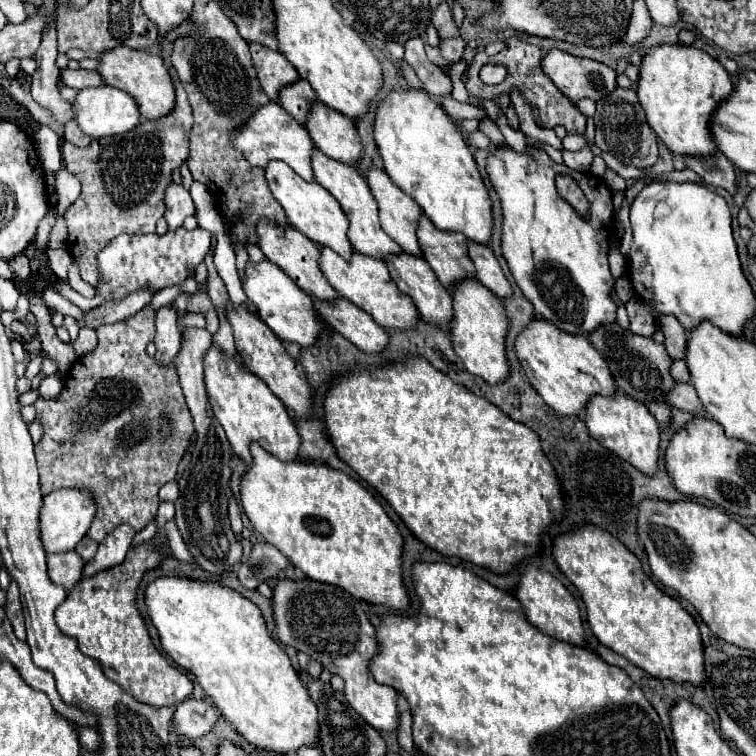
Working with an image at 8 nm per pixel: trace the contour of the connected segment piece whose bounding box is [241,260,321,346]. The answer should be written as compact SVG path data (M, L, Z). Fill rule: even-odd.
M247 260L245 264L245 276L241 278L243 292L247 294L247 300L255 304L257 316L261 322L265 322L281 340L295 342L299 346L311 346L315 344L321 324L319 316L315 314L311 298L275 264L269 260L263 260L259 264Z

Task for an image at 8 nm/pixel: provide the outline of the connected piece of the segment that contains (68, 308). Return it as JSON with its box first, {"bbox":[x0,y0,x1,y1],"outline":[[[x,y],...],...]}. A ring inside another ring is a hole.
{"bbox":[41,286,83,318],"outline":[[[47,286],[47,288],[43,290],[41,298],[43,298],[45,306],[47,306],[51,312],[59,312],[59,314],[63,314],[63,316],[73,316],[73,318],[81,318],[81,316],[83,316],[83,310],[81,310],[81,308],[77,308],[75,304],[71,304],[65,296],[61,296],[61,294],[59,294],[55,288],[51,288],[51,286]]]}

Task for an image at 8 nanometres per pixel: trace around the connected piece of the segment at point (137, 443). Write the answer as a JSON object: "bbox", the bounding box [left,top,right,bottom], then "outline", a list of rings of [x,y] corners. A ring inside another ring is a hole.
{"bbox":[35,306,195,544],"outline":[[[145,306],[133,318],[101,326],[97,330],[99,344],[93,354],[85,354],[75,360],[73,368],[65,378],[65,386],[57,398],[37,398],[35,410],[37,420],[43,424],[43,438],[35,446],[39,478],[41,478],[41,494],[51,494],[61,488],[85,490],[91,494],[97,504],[95,520],[87,532],[87,538],[97,544],[103,542],[115,526],[129,524],[135,532],[141,532],[157,514],[159,506],[159,488],[175,480],[177,466],[185,454],[191,434],[195,432],[189,408],[185,404],[179,376],[171,368],[159,366],[147,352],[145,346],[155,336],[155,312],[151,306]],[[165,414],[173,422],[173,434],[169,440],[159,440],[157,418]]]}

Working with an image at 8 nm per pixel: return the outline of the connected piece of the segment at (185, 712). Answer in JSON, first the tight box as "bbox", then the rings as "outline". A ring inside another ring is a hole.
{"bbox":[171,698,219,742],"outline":[[[187,698],[177,706],[171,728],[179,740],[187,738],[187,742],[193,742],[201,736],[201,732],[209,732],[217,718],[219,712],[211,702]]]}

